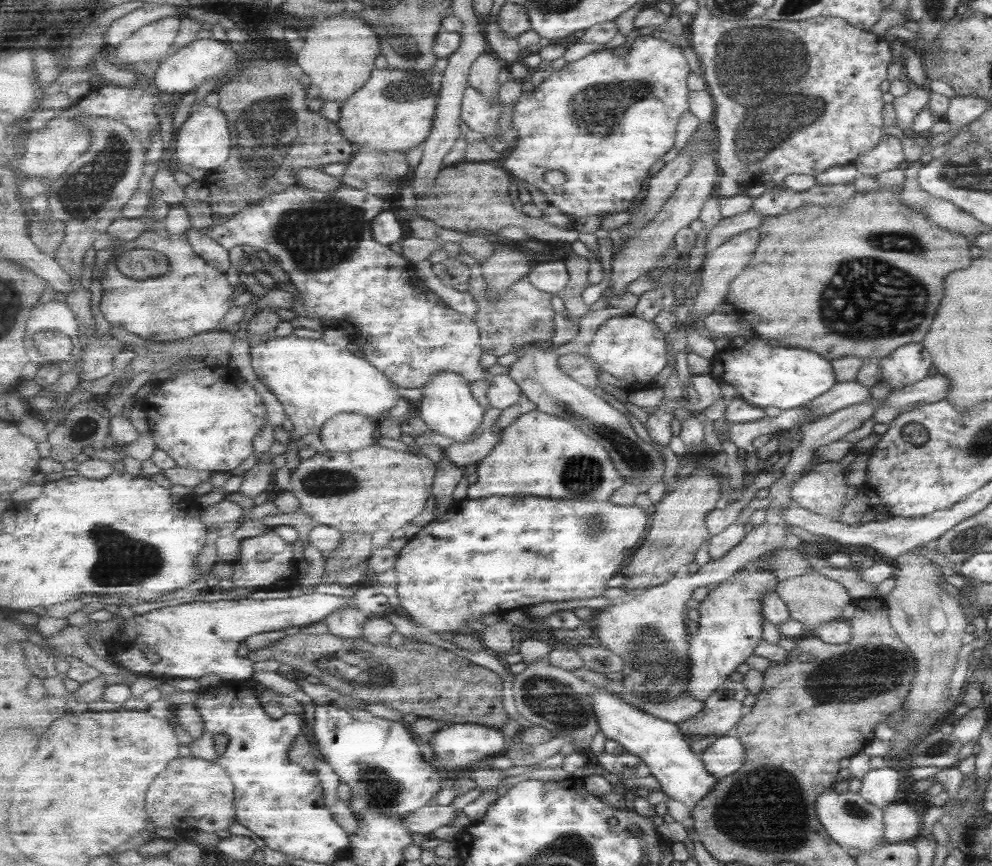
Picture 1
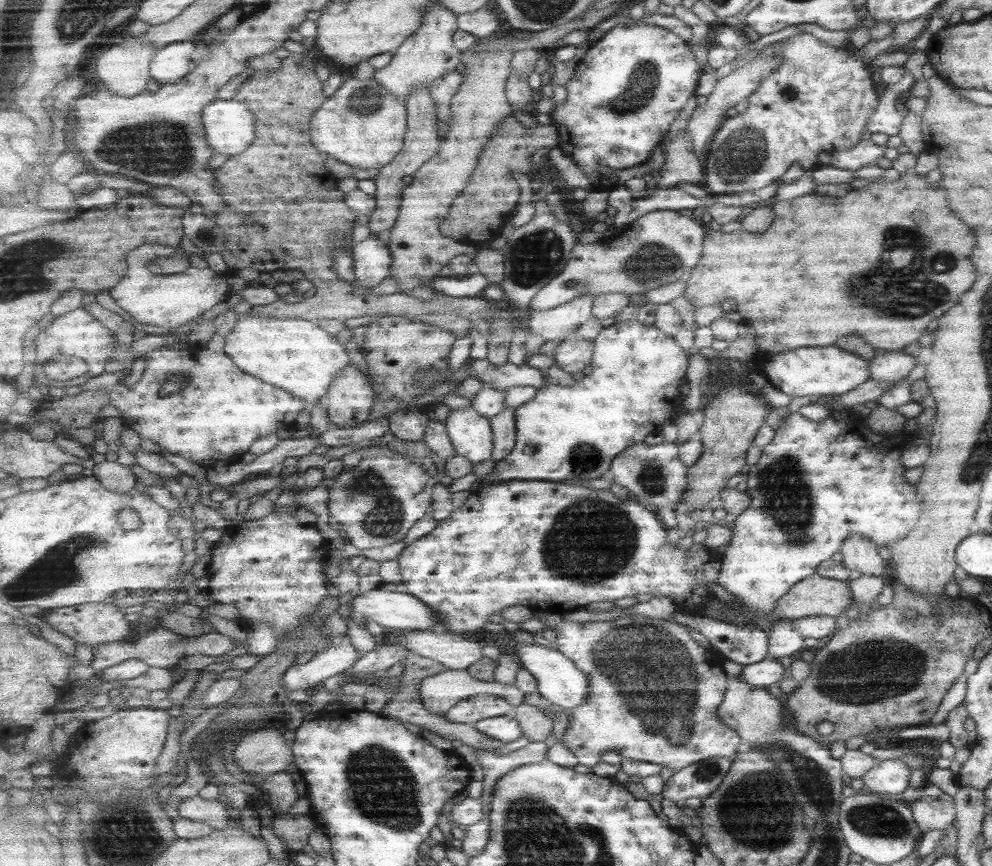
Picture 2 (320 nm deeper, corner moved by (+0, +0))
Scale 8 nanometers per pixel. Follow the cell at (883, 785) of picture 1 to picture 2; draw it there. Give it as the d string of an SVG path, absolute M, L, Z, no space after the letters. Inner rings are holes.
M898 759L879 761L869 772L862 776L864 787L873 793L897 794L906 790L909 780L909 768Z

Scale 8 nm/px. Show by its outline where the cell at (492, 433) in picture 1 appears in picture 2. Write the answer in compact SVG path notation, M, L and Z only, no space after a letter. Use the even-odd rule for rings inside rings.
M503 409L497 416L491 418L494 430L494 446L492 460L495 462L507 459L513 453L517 440L516 410Z

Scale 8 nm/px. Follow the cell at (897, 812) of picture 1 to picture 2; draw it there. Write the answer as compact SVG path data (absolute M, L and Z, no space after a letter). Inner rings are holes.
M941 793L937 797L922 796L909 804L920 831L943 830L951 826L954 819L952 796Z

